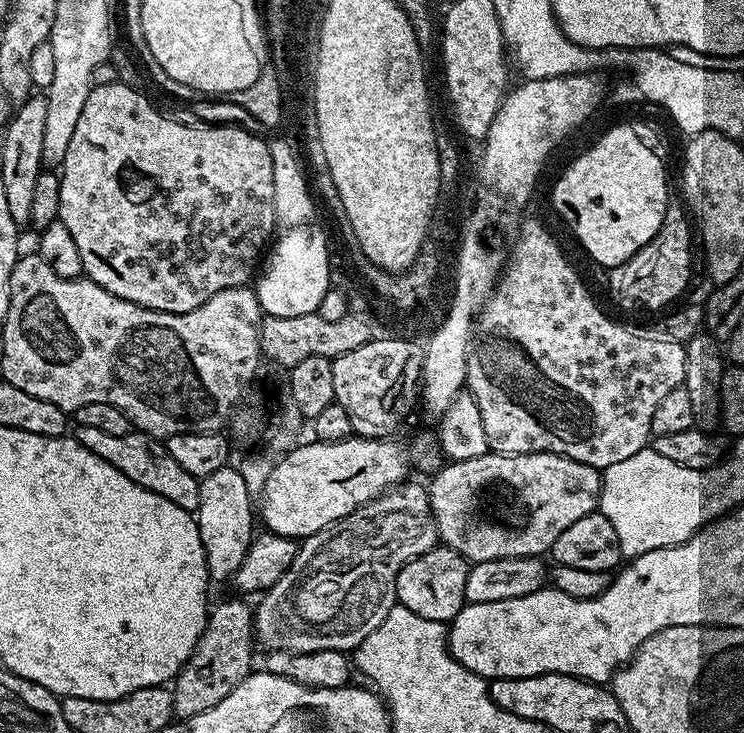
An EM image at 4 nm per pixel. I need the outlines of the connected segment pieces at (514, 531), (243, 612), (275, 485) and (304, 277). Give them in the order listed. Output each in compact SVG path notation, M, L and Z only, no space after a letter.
M490 450L482 458L445 463L431 480L428 506L436 523L439 543L477 564L490 562L492 558L543 557L554 546L554 538L558 538L566 526L597 511L602 472L594 466L586 466L586 462L574 462L574 458L566 458L562 454L531 452L505 456L502 452Z
M236 599L240 600L224 600L217 608L215 605L209 611L204 633L196 643L196 649L171 685L174 713L177 717L202 714L218 706L218 702L222 702L222 698L226 698L226 694L230 694L234 686L238 686L253 673L254 608L251 603L248 605L244 601L247 599Z
M355 434L342 442L321 444L311 442L285 454L272 465L270 478L266 478L264 493L258 498L258 516L264 519L263 527L279 536L303 538L312 536L318 530L330 526L335 520L346 518L363 504L377 500L385 492L395 489L396 485L405 479L410 472L410 456L400 444L395 444L392 438L377 438L375 436L357 436Z
M308 226L289 227L284 232L285 236L271 245L259 273L260 281L258 276L254 284L261 313L294 318L298 314L315 312L318 302L322 302L322 294L326 294L330 287L328 240L322 229L316 228L311 232L312 229Z

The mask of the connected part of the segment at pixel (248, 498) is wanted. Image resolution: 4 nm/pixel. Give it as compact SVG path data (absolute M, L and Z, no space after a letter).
M226 466L222 470L214 470L214 474L200 481L200 504L194 515L202 538L202 550L206 554L209 577L213 581L231 581L254 539L254 497L246 490L239 467Z

